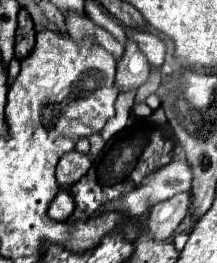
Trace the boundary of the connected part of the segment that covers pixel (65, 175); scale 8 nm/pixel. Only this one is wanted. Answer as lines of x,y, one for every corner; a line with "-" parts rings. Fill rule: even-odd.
71,151
71,153
63,155
57,163
57,183
61,187
73,185
89,171
89,167
91,167
91,161
87,155
83,155
79,151

